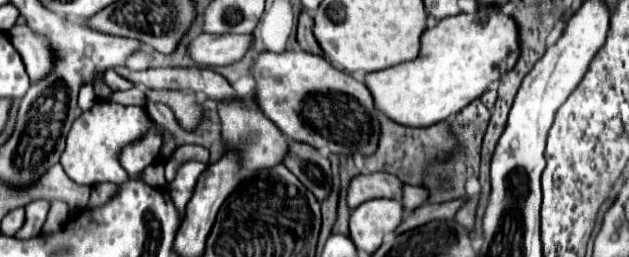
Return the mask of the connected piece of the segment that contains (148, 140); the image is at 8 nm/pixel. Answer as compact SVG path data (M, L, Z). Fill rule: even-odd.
M149 132L145 138L139 140L139 144L133 142L127 148L123 148L119 160L127 170L129 178L141 178L141 172L157 160L157 154L159 154L159 136L155 136L155 132Z

